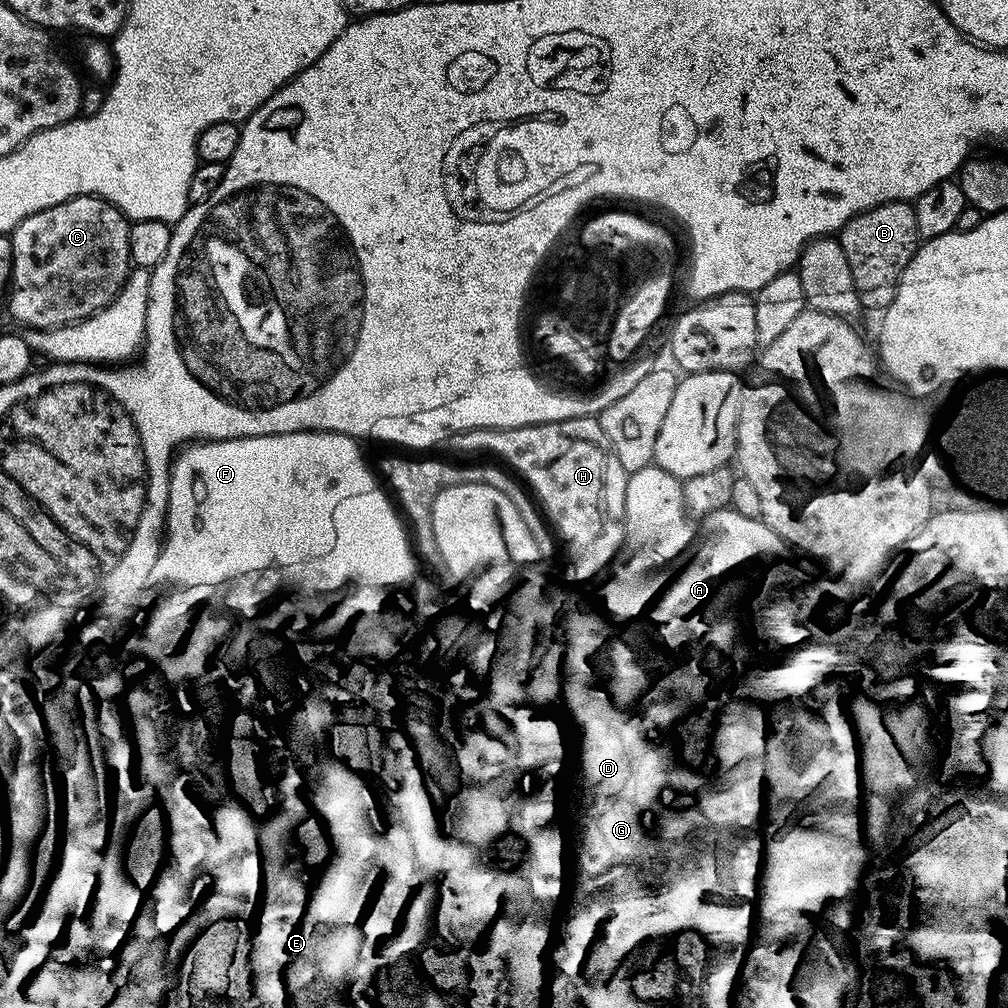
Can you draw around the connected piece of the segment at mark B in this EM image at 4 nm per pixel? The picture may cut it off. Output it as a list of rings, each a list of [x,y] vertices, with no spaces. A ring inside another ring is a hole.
[[[892,200],[889,204],[871,208],[869,212],[859,212],[840,229],[838,239],[850,262],[850,274],[854,274],[861,305],[865,309],[888,308],[890,302],[894,302],[904,267],[916,252],[920,240],[920,232],[916,229],[915,207],[903,200]]]

